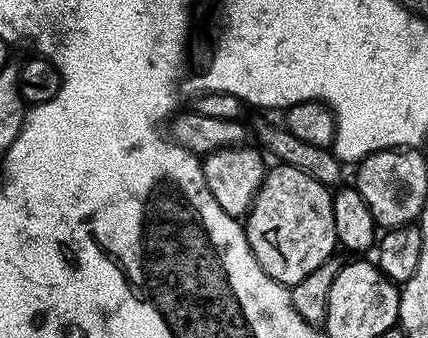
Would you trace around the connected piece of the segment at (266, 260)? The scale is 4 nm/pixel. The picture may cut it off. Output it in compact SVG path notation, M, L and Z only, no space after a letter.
M275 164L263 176L255 203L245 215L249 248L263 271L285 287L293 287L321 268L337 250L332 191L292 166Z

